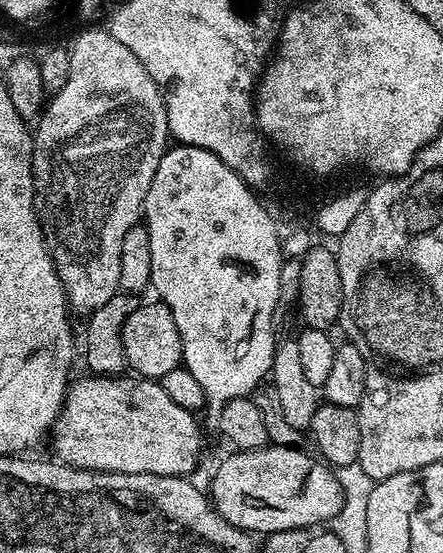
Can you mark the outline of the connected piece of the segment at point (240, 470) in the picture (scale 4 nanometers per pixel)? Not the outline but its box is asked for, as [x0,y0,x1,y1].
[211,444,343,536]

